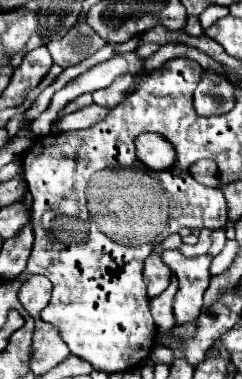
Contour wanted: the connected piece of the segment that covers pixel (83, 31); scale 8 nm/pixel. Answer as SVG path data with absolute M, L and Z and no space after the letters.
M76 24L60 40L48 42L46 48L52 54L54 64L66 68L66 66L82 62L88 54L96 52L104 44L106 42L88 24Z

